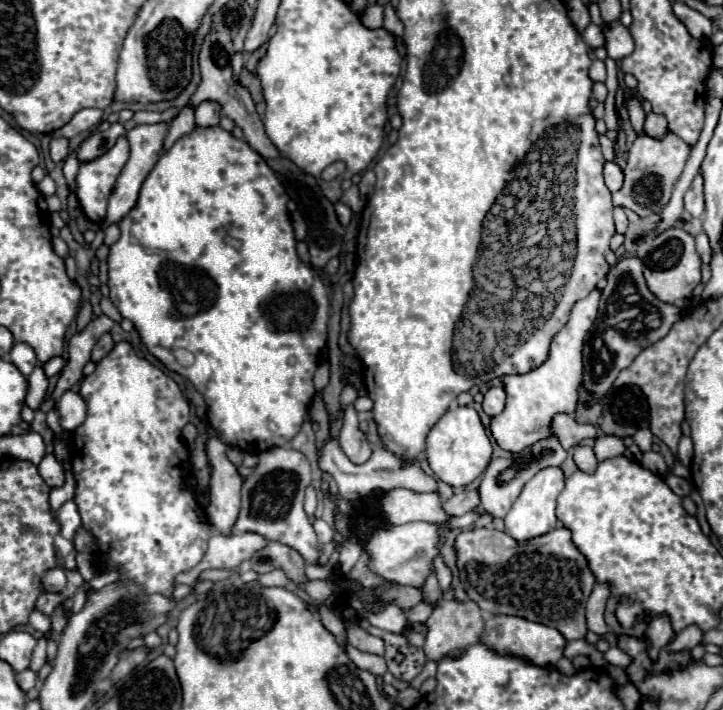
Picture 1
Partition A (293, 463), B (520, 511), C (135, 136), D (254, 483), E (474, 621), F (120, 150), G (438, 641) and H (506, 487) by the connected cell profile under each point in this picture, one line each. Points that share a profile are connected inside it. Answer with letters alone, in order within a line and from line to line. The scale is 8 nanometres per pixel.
A D
B
C
E G
F
H

